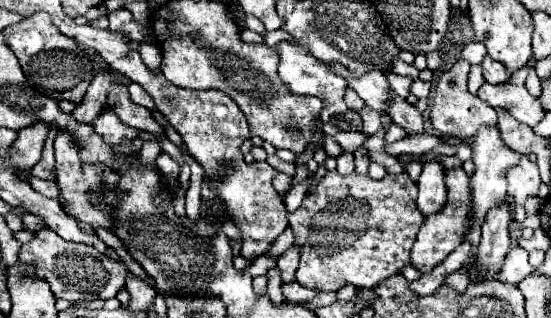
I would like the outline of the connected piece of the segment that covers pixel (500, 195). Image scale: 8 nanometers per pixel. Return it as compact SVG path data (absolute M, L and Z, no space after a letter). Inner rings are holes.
M480 128L480 132L476 132L474 138L470 138L470 144L472 144L472 160L476 164L476 170L472 174L472 228L468 230L466 234L466 240L472 242L472 252L478 252L478 244L480 244L480 226L484 222L484 216L490 208L494 206L500 206L504 200L506 200L506 172L510 168L514 168L520 158L524 156L522 152L516 152L512 150L510 146L504 144L504 140L500 138L500 132L498 128Z

